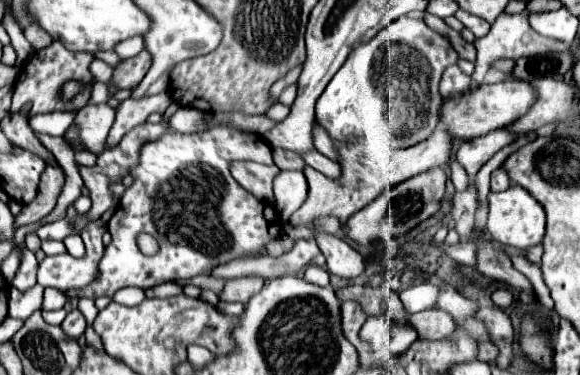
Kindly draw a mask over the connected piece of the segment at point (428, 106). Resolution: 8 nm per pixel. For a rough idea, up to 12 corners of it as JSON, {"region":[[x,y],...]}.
{"region":[[397,18],[357,46],[317,100],[331,140],[359,140],[385,98],[413,146],[441,122],[439,80],[459,54]]}

